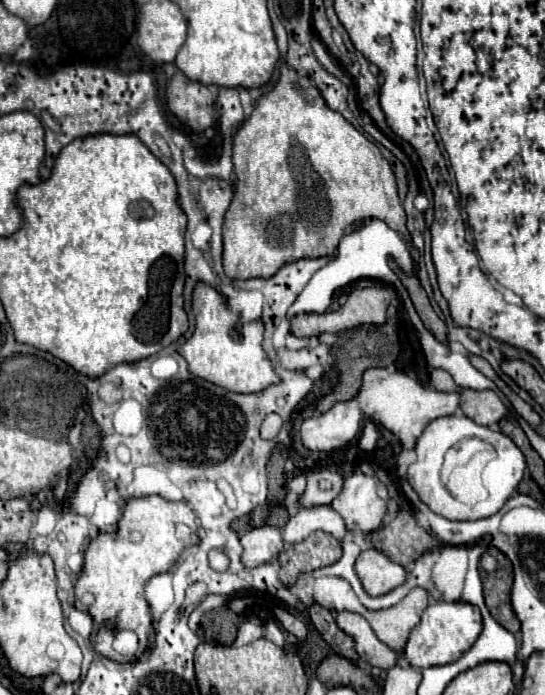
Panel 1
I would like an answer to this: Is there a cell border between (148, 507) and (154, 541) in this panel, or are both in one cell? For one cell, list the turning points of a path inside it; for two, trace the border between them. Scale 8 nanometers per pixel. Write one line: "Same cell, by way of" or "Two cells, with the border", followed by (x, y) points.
Same cell, by way of (154, 523)

